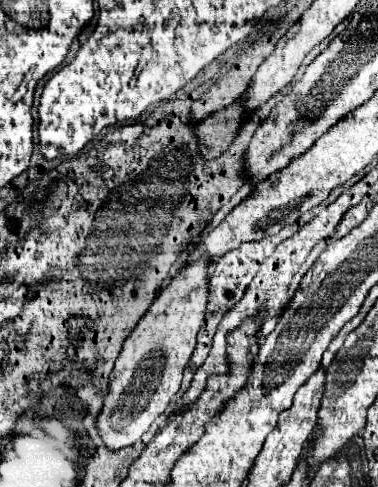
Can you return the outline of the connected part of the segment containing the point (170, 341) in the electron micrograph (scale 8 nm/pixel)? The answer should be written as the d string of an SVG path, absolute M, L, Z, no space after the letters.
M191 264L175 274L125 340L109 376L109 394L103 398L103 408L97 416L97 432L107 450L115 452L133 446L179 392L183 370L195 350L195 336L205 316L207 272L207 264Z

